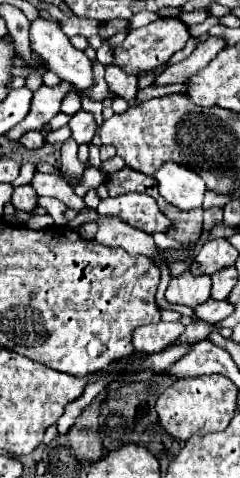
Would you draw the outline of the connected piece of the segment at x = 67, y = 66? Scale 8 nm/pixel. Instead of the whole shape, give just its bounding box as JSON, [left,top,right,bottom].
[31,19,95,91]

